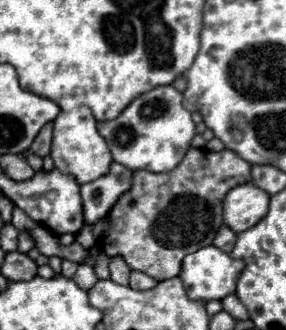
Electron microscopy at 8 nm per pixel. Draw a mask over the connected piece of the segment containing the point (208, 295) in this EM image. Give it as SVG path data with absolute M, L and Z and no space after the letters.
M216 246L200 248L182 260L180 280L192 300L222 300L234 294L244 260L236 260Z

